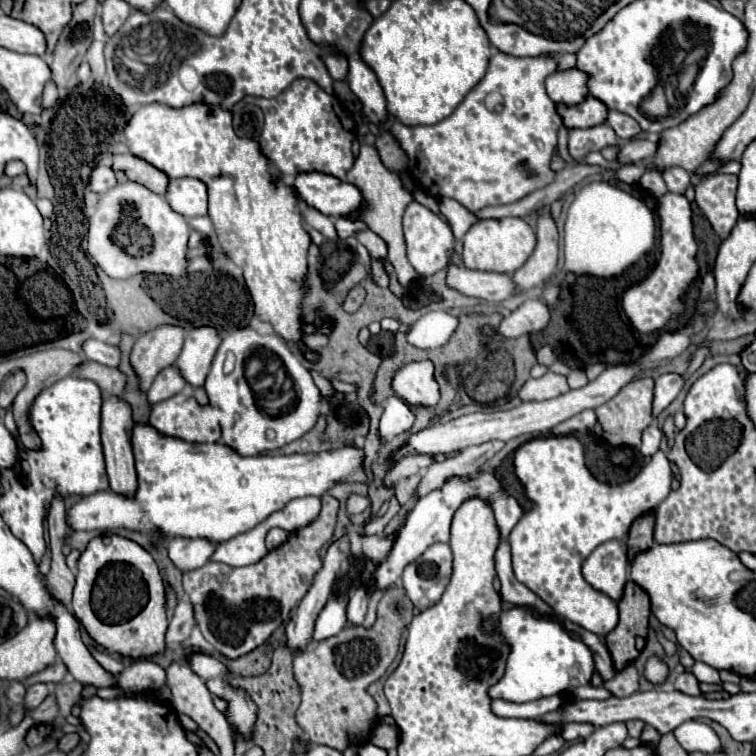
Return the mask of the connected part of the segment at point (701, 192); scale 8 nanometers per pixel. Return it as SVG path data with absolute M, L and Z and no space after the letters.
M713 174L709 178L713 178L715 183L707 181L696 186L695 202L711 222L715 234L725 238L739 218L739 210L735 206L737 176Z

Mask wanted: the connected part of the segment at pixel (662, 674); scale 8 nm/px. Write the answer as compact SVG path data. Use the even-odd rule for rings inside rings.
M653 656L653 658L647 660L647 664L645 664L645 678L649 682L663 684L667 680L667 674L669 674L669 670L667 670L667 666L659 658Z

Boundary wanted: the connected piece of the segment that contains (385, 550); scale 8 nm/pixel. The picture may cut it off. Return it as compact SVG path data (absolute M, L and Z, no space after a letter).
M367 536L367 538L363 538L363 554L365 554L373 564L381 562L383 558L387 558L391 546L393 546L393 536L389 536L389 538Z

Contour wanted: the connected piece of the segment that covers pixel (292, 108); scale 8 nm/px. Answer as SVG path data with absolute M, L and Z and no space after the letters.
M301 78L277 98L251 98L247 102L259 106L263 112L263 128L259 136L261 152L287 184L293 184L295 176L301 172L323 172L345 180L347 170L353 166L351 144L355 122L335 96L323 92L315 82Z

